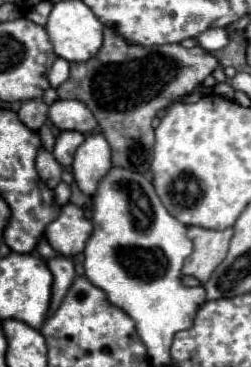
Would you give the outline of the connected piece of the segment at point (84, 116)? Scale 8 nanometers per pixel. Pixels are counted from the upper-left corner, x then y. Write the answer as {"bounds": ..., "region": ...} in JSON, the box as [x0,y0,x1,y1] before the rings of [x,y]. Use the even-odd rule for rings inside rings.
{"bounds":[49,99,97,133],"region":[[[57,99],[49,107],[49,119],[61,131],[91,133],[97,127],[97,121],[93,119],[93,115],[89,115],[89,109],[81,101]]]}

